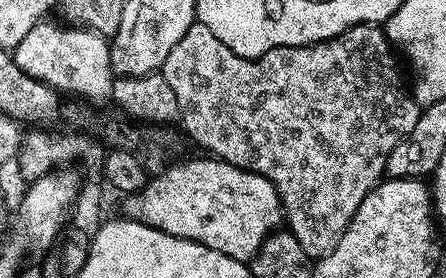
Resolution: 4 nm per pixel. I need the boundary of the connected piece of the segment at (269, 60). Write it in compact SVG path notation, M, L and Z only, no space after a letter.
M196 22L188 30L188 34L184 34L184 38L180 38L176 46L172 46L172 54L168 54L160 71L164 78L168 78L168 86L172 86L172 94L176 94L180 124L186 127L187 134L206 151L203 153L268 178L268 182L272 182L282 203L285 227L294 235L296 242L304 246L304 250L311 258L321 258L332 251L336 242L340 242L360 202L364 202L368 193L383 179L388 154L409 136L418 121L419 106L414 101L407 81L405 84L401 74L398 73L397 59L399 60L399 57L390 39L376 24L353 24L351 28L344 29L339 36L333 36L331 40L322 40L319 44L299 44L297 48L273 48L257 60L246 60L242 56L237 56L232 50L228 50L228 46L224 46L224 42L220 42L220 38L216 38L216 34L208 30L208 26Z

